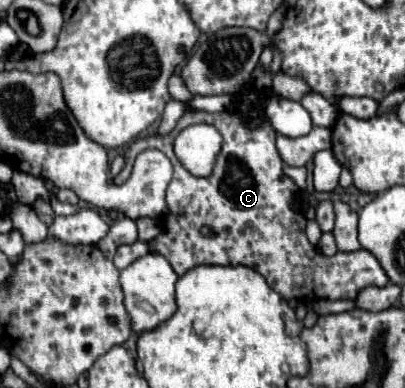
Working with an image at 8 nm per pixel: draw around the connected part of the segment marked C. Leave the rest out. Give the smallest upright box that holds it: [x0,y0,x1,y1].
[114,88,388,300]

